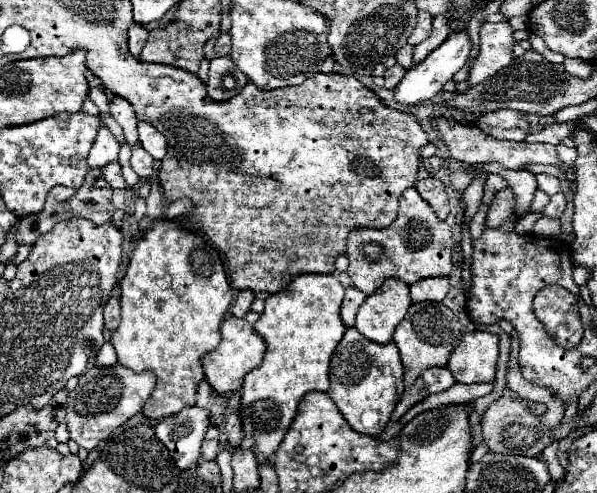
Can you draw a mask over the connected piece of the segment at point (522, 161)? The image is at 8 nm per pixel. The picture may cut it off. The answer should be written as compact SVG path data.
M431 119L431 123L435 125L437 133L447 141L449 153L453 159L483 159L483 161L499 161L509 169L521 169L527 163L545 163L545 165L555 165L559 167L563 173L567 173L567 165L563 161L559 161L557 157L557 149L555 145L545 145L545 143L509 143L509 141L495 141L491 137L487 137L485 133L479 133L479 129L475 129L471 123L457 123L453 119Z

